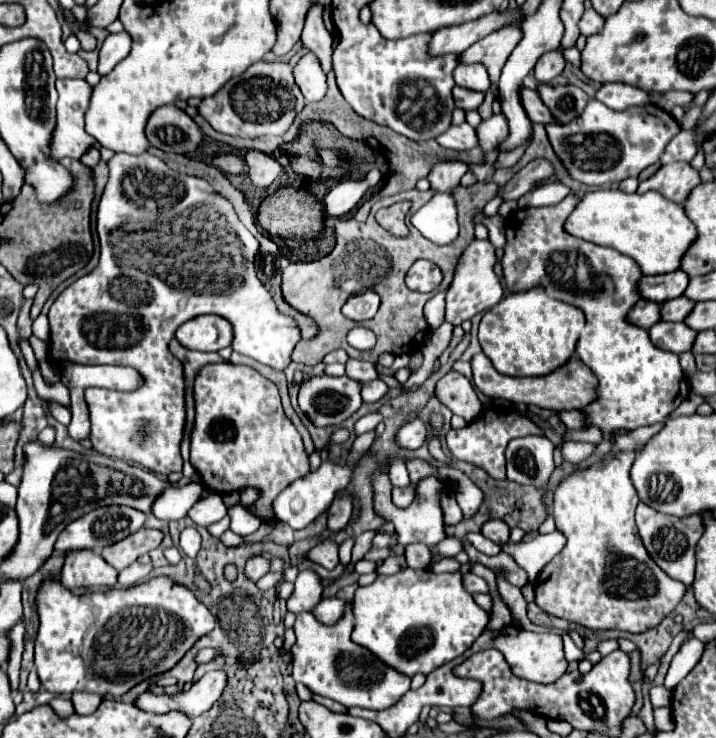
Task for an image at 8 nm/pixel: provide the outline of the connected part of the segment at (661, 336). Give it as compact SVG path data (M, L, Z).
M667 321L655 323L647 331L649 331L649 339L655 347L671 351L671 353L691 351L691 345L697 335L697 331L689 329L685 323L667 323Z

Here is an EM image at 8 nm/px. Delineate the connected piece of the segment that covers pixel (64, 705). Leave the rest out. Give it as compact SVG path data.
M55 697L55 699L51 701L51 705L53 705L53 711L57 711L57 715L61 715L63 719L73 713L73 705L71 705L71 701L65 699L65 697Z

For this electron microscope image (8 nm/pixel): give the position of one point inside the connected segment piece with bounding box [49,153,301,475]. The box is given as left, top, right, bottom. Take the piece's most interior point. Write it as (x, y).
(171, 248)

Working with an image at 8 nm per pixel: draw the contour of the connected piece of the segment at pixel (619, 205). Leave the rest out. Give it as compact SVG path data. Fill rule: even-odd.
M597 189L585 193L565 221L565 231L573 237L629 255L641 267L643 275L661 275L651 271L677 271L681 255L697 237L695 225L685 217L681 205L663 199L655 191L645 195L627 195L619 189Z

